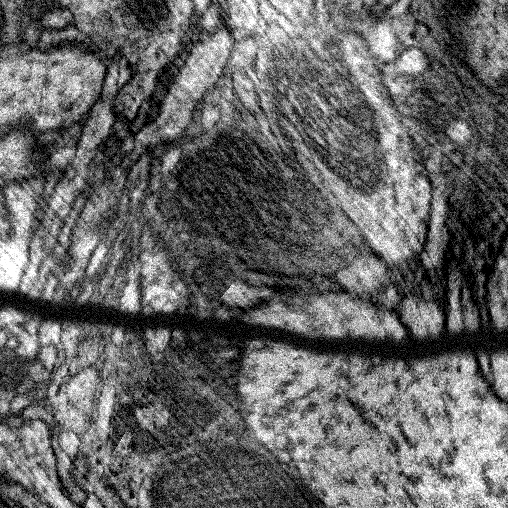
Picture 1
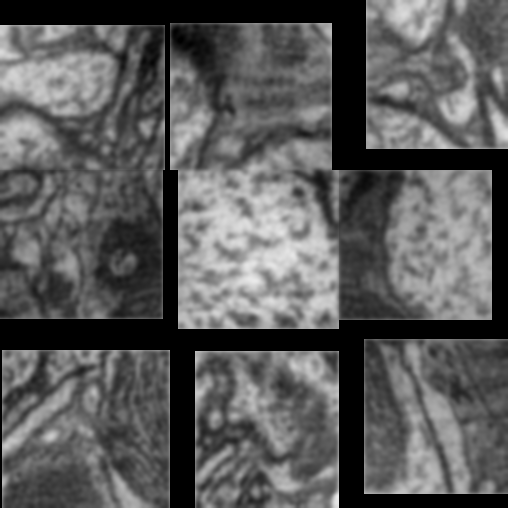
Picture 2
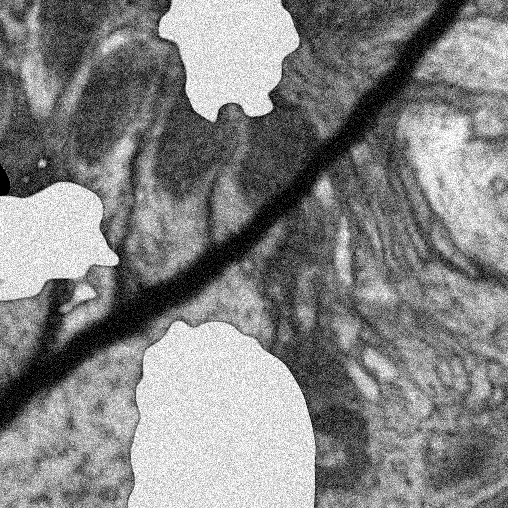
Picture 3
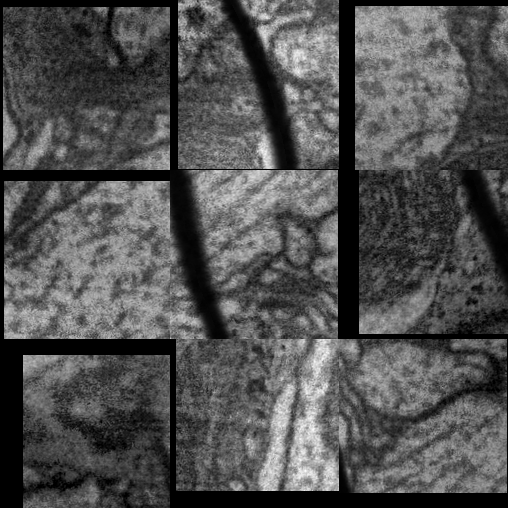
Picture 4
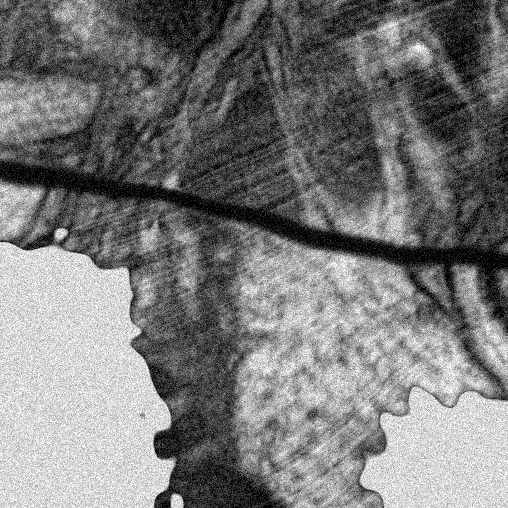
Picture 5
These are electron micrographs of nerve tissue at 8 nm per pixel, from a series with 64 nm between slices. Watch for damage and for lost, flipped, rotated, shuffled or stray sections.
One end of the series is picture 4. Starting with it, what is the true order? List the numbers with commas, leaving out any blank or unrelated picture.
4, 2, 1, 5, 3

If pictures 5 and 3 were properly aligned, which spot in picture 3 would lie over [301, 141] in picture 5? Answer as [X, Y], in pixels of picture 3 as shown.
[232, 129]

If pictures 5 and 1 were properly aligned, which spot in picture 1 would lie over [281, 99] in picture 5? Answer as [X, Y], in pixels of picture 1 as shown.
[276, 146]

